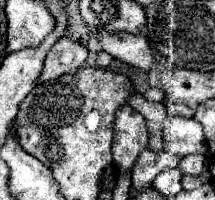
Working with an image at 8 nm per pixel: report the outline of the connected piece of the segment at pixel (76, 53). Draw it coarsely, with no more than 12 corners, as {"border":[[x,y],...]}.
{"border":[[64,36],[48,52],[40,82],[76,72],[88,48]]}

